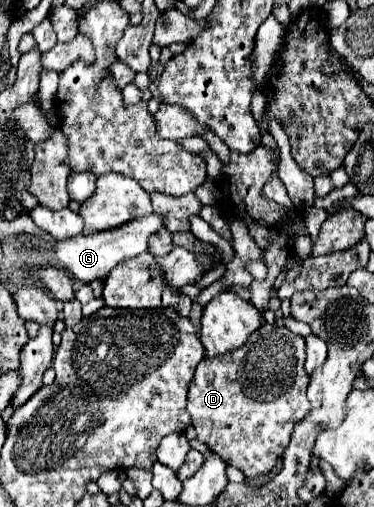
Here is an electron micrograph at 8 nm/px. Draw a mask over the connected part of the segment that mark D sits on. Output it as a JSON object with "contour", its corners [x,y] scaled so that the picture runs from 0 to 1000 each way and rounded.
{"contour":[[[703,637],[676,665],[623,696],[586,704],[548,704],[516,740],[516,759],[500,775],[500,811],[511,815],[527,866],[548,874],[570,893],[580,893],[607,917],[623,917],[655,933],[660,945],[714,937],[741,905],[757,897],[762,878],[783,854],[783,838],[805,830],[832,807],[816,779],[826,759],[826,740],[816,736],[816,673],[799,661],[783,661],[762,645]]]}

